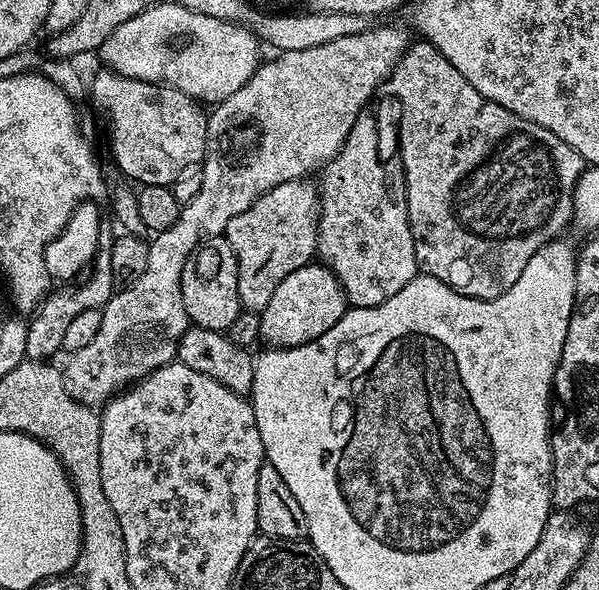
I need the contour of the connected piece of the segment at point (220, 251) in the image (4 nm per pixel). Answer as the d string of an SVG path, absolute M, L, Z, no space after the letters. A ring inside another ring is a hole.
M222 235L209 237L186 259L182 271L182 303L186 303L186 315L189 322L198 327L227 331L230 323L234 323L234 319L238 319L238 315L242 312L238 299L238 263L230 243Z

